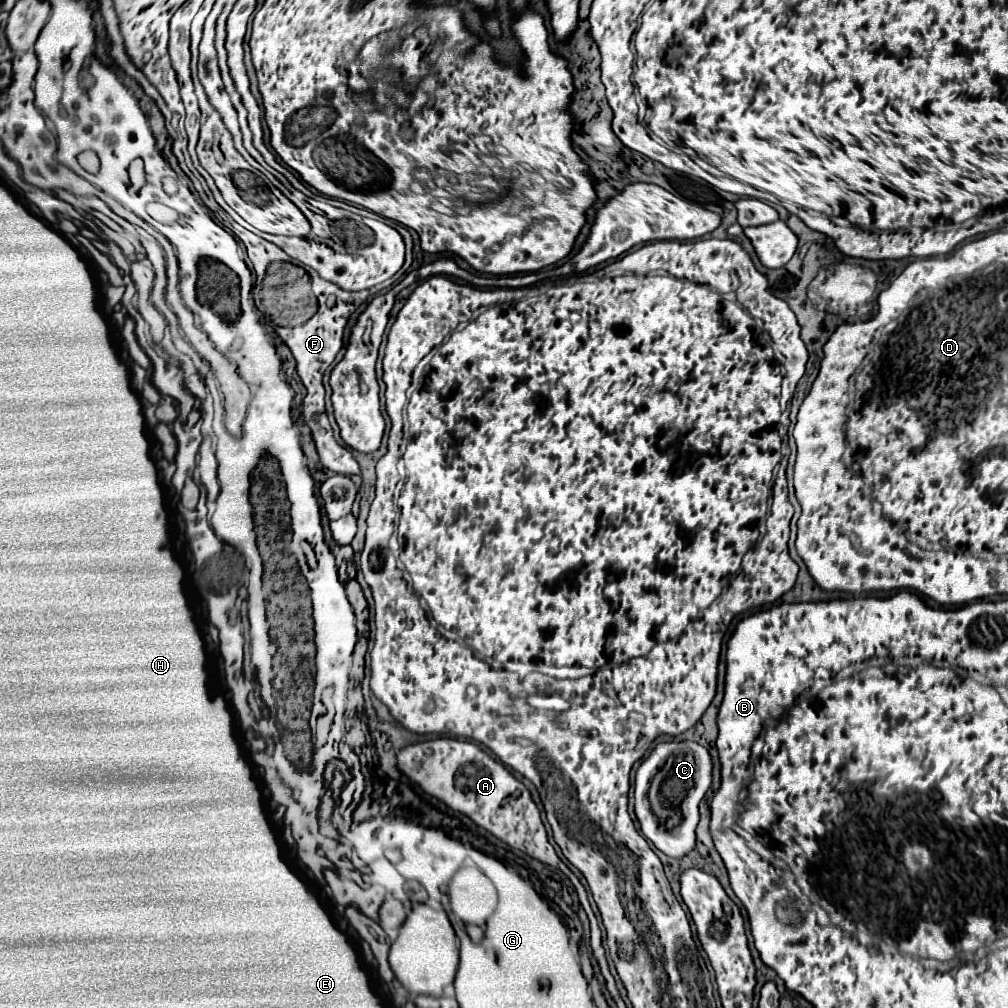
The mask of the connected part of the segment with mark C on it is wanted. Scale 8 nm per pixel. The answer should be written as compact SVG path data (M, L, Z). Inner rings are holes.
M693 741L656 745L650 757L646 757L636 771L634 813L640 831L668 857L682 859L696 843L694 829L698 825L698 803L710 787L710 771L709 752Z

